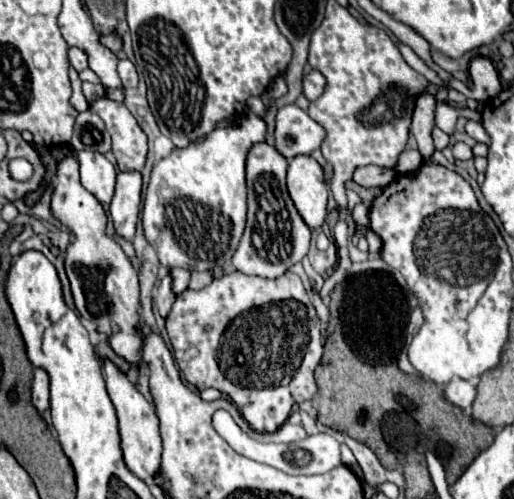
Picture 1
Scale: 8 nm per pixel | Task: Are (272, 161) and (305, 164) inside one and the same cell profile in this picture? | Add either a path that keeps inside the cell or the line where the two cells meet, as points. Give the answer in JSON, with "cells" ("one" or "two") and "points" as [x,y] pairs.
{"cells":"two","points":[[287,160],[288,193],[298,213],[300,213],[302,219],[311,228]]}

